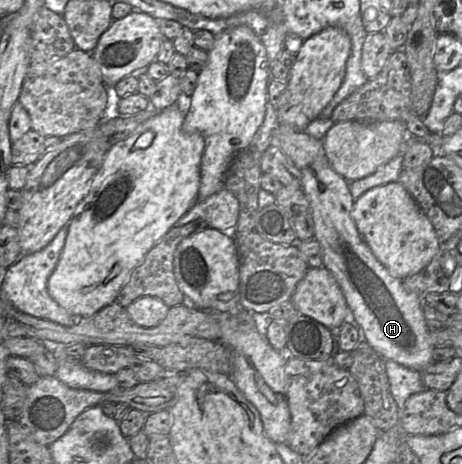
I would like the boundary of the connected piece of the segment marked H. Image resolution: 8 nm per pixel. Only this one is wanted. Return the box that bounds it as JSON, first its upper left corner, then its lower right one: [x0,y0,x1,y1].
[301,155,433,371]

